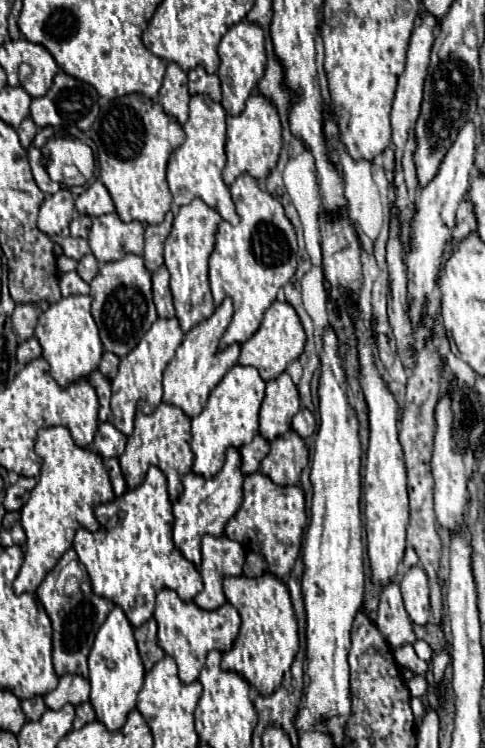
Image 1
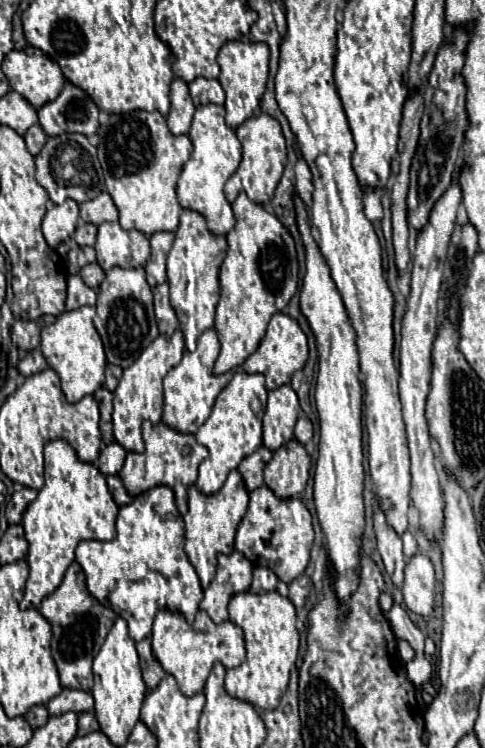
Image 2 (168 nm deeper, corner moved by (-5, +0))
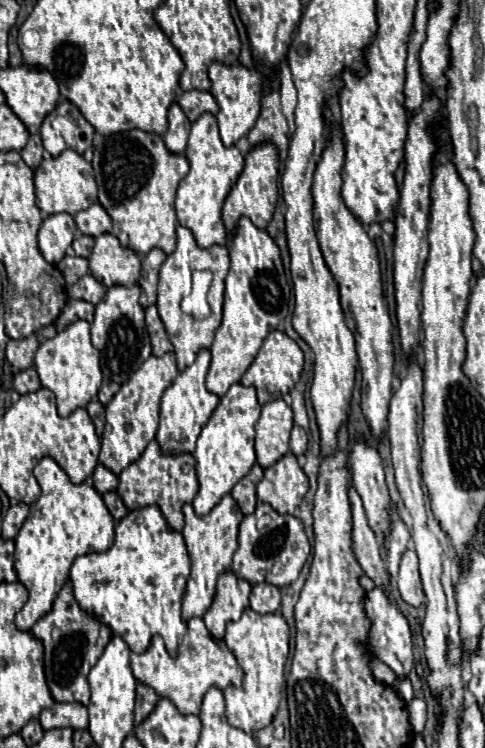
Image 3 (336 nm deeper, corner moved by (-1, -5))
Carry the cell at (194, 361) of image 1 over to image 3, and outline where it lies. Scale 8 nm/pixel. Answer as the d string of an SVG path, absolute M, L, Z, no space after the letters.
M202 350L198 354L196 362L192 366L188 366L184 372L180 372L178 378L172 382L172 386L166 388L166 392L162 396L162 406L160 406L160 426L156 432L156 440L163 452L170 452L170 454L182 454L182 452L192 454L194 452L196 438L198 438L200 430L206 426L206 422L210 420L210 416L220 400L216 394L208 392L204 386L208 366L210 366L210 352Z

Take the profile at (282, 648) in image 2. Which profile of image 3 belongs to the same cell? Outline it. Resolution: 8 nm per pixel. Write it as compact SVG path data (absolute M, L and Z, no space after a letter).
M246 610L240 620L226 626L224 636L226 646L236 656L238 666L244 672L242 690L226 688L226 718L232 726L244 732L258 732L266 728L276 710L284 688L284 664L288 658L288 624L280 614L258 614L254 610Z

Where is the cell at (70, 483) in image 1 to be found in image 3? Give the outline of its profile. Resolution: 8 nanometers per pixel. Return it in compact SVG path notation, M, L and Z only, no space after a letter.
M42 458L34 468L34 476L42 488L42 496L30 506L30 516L14 540L14 570L18 582L30 592L28 602L14 620L22 632L30 632L30 628L50 612L56 594L68 580L74 558L90 552L104 552L114 540L114 518L94 486L86 482L72 484L68 474L52 458Z

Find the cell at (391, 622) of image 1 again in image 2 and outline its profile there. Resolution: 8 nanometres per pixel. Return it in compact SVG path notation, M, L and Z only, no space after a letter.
M376 507L374 509L374 531L376 531L376 541L378 541L378 551L382 555L386 573L392 579L394 587L402 587L404 583L404 553L402 553L402 539L386 525L384 513Z

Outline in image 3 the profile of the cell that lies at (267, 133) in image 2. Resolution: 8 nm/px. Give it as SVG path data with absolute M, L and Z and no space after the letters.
M264 144L264 148L252 148L252 152L246 156L244 170L224 202L222 220L228 236L238 226L238 220L242 216L248 216L254 222L254 226L266 230L268 222L272 220L276 200L278 200L278 152L272 144Z

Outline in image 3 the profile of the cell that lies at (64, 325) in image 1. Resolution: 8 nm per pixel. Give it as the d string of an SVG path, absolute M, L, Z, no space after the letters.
M78 320L64 332L58 332L54 338L42 342L34 356L34 368L40 376L42 388L54 392L60 416L68 416L76 408L84 408L98 394L102 384L100 352L96 352L90 342L90 324L86 320Z

